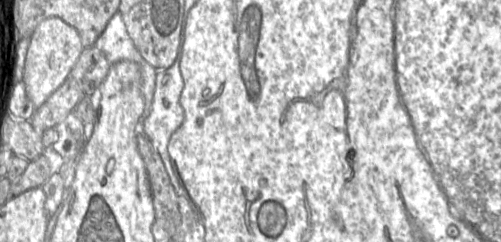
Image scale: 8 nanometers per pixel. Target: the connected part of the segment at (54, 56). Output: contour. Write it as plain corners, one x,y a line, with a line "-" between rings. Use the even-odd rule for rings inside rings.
48,17
37,25
30,37
22,78
27,97
35,108
64,83
83,49
77,30
59,17

